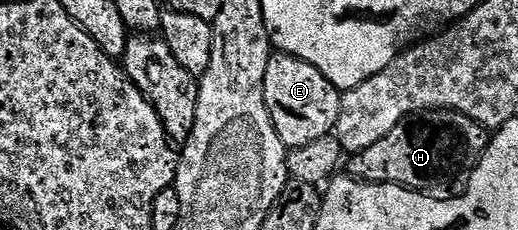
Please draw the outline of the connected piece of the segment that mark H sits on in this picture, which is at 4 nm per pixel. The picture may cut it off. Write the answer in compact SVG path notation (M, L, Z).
M419 111L417 115L409 115L400 121L400 125L396 125L392 133L380 137L376 145L368 145L368 149L351 154L348 159L349 174L364 183L395 183L409 187L411 191L430 193L435 190L433 187L438 187L441 183L450 183L453 179L469 180L470 174L484 157L491 138L487 127L472 121L472 117L459 111Z

